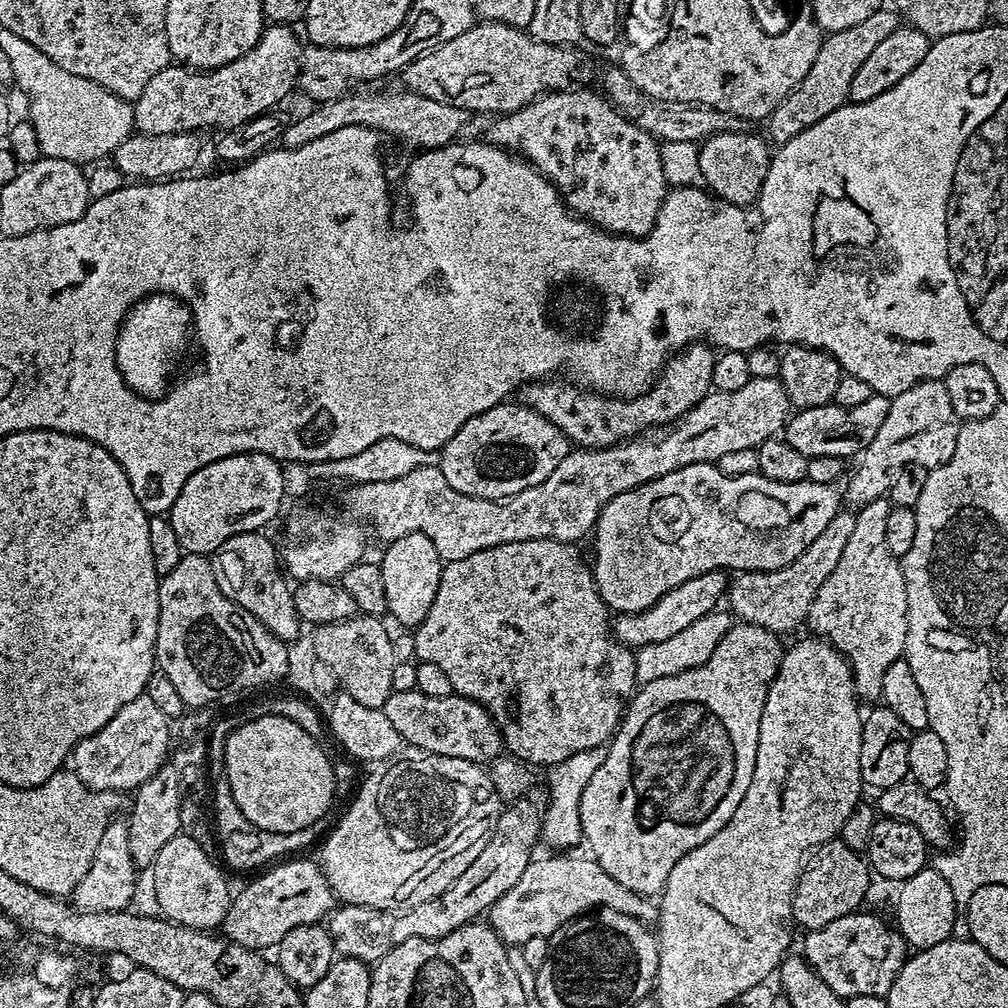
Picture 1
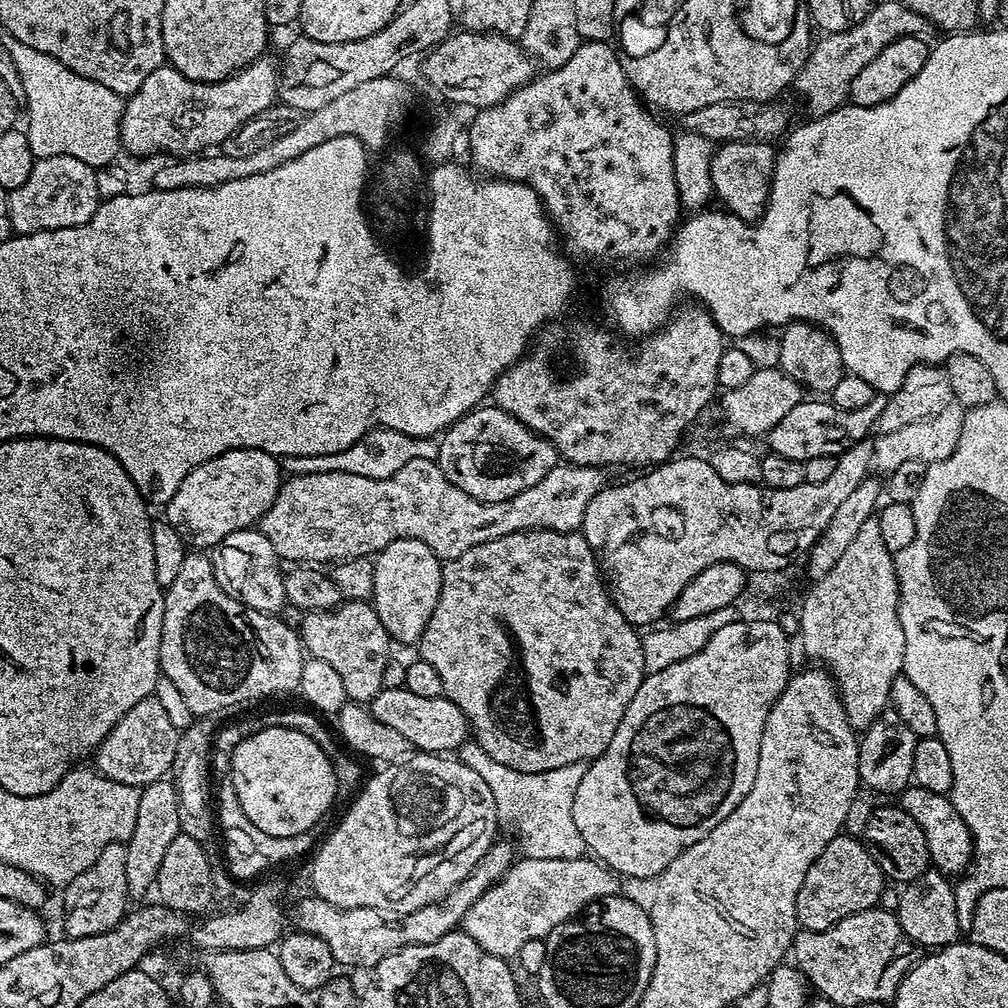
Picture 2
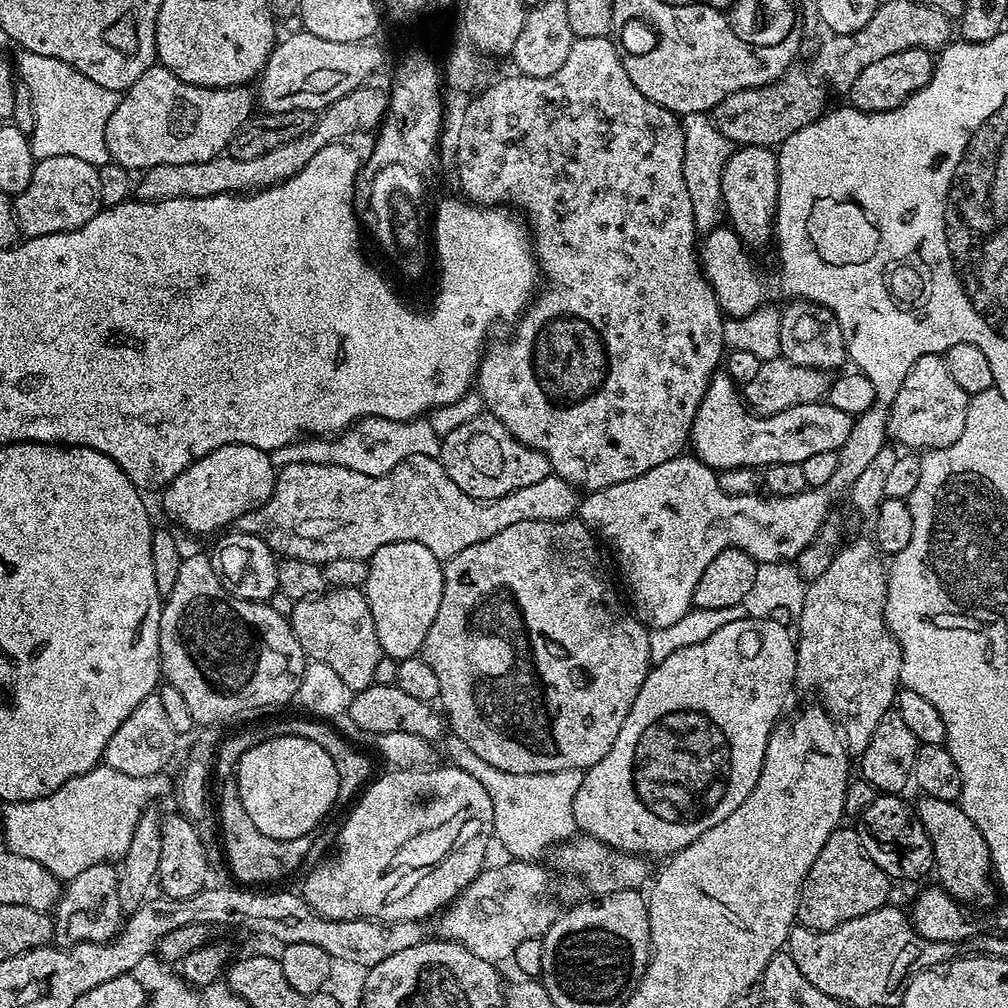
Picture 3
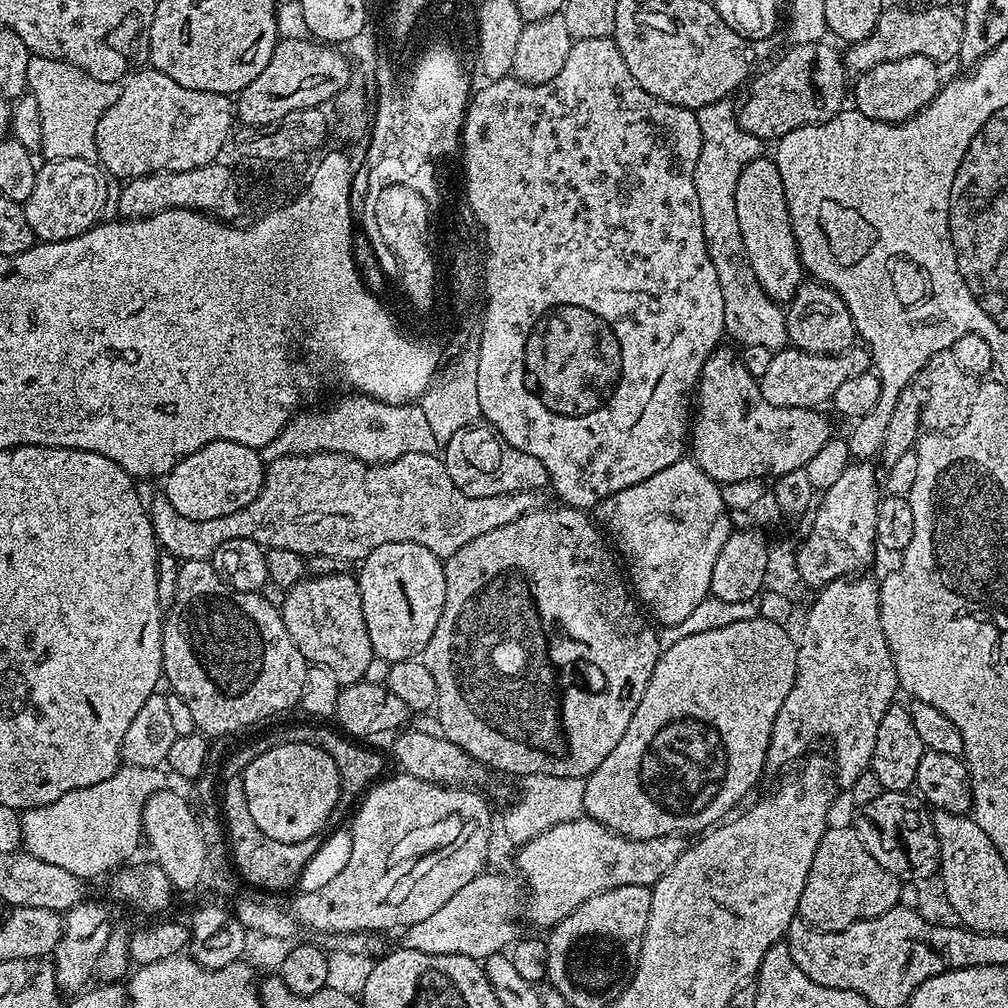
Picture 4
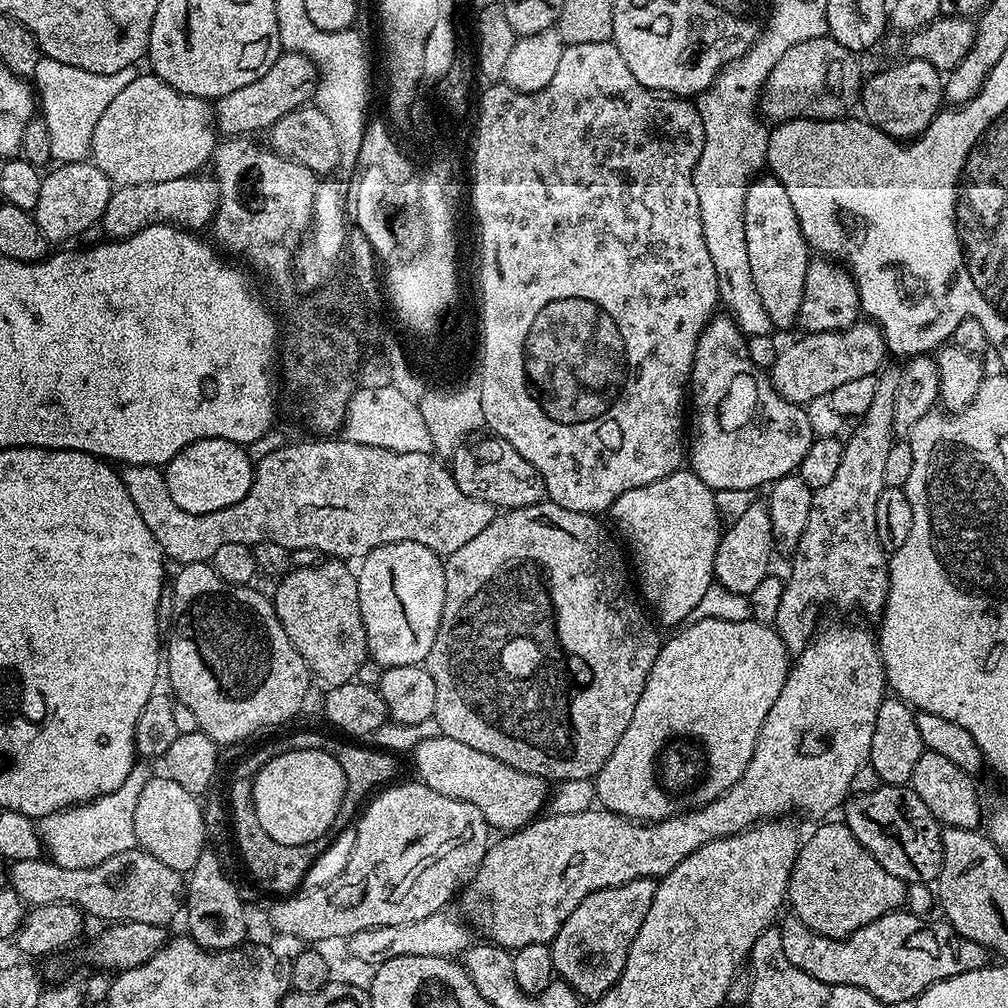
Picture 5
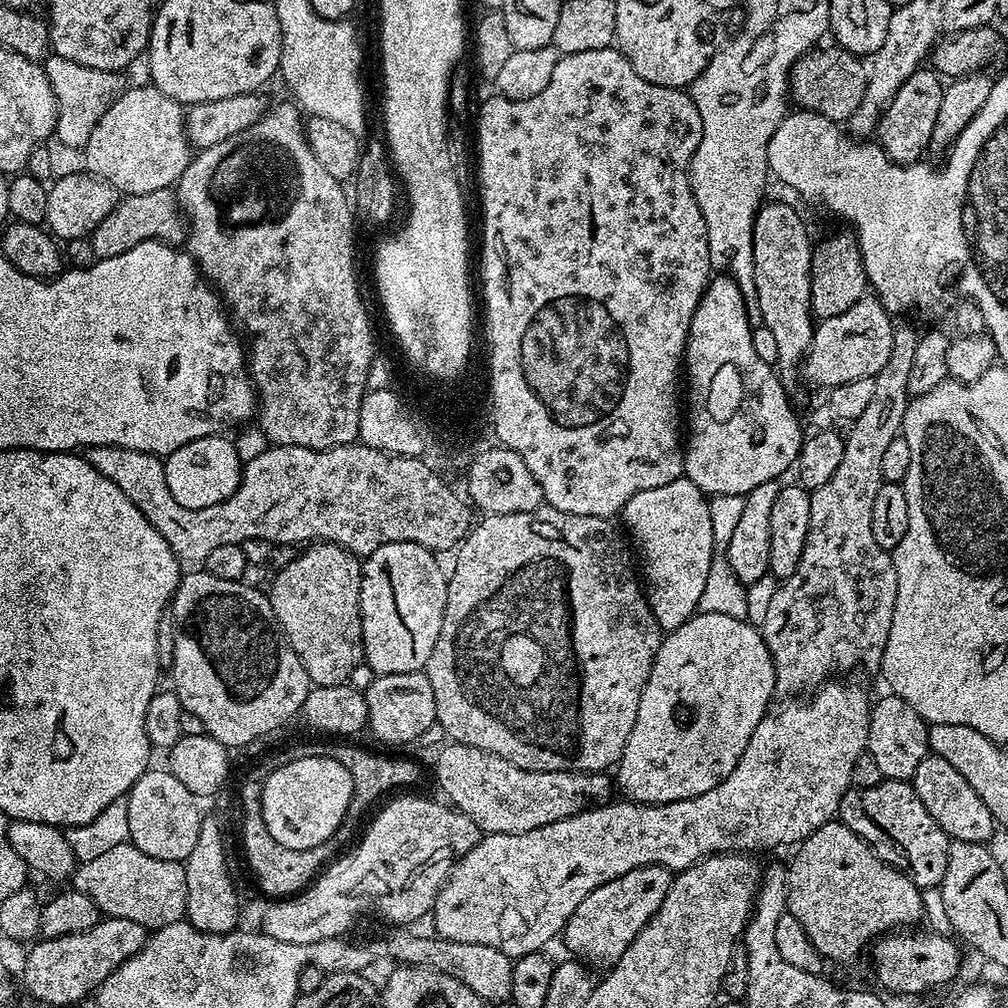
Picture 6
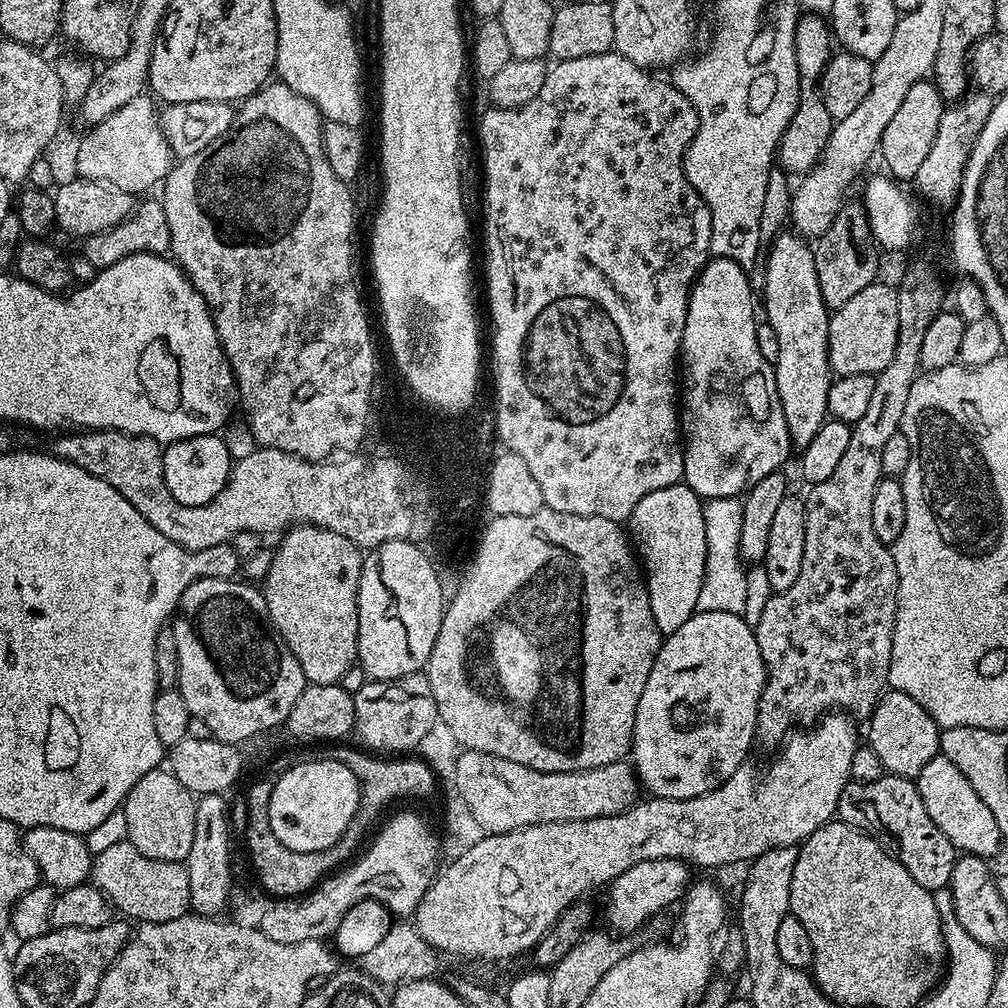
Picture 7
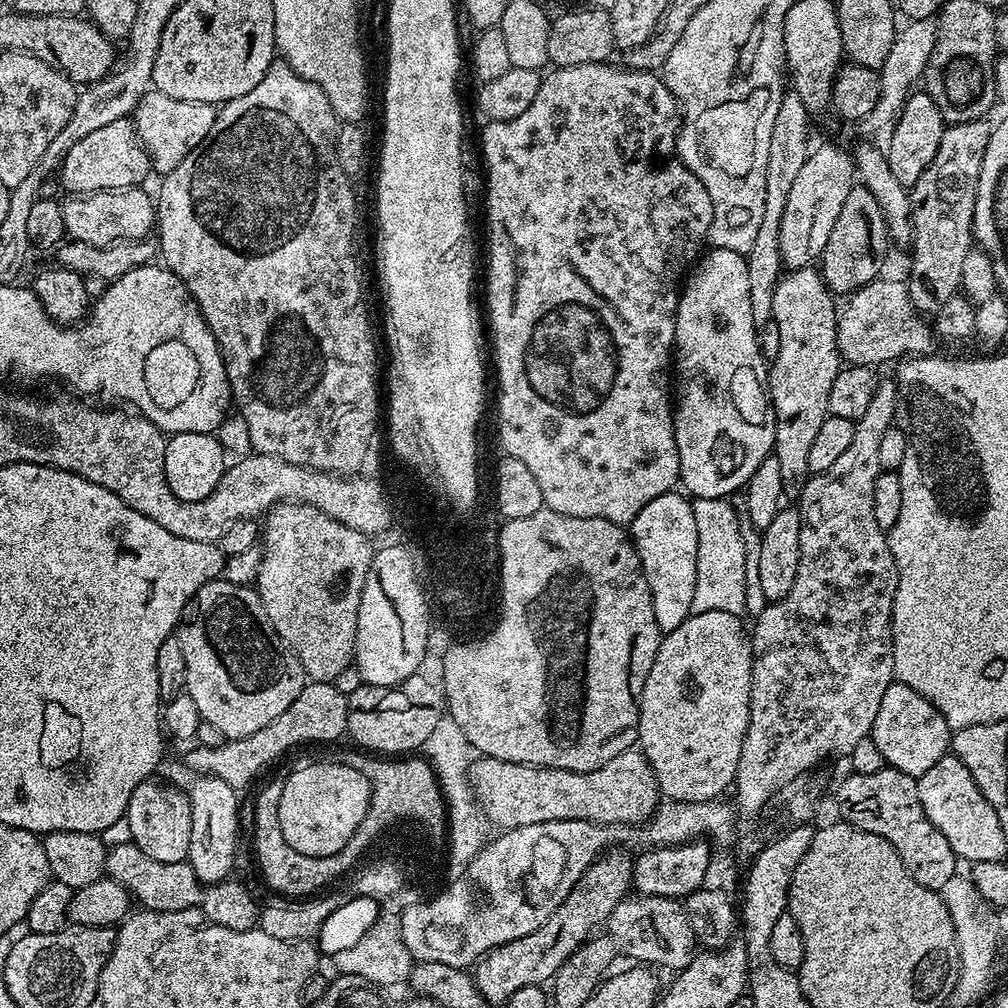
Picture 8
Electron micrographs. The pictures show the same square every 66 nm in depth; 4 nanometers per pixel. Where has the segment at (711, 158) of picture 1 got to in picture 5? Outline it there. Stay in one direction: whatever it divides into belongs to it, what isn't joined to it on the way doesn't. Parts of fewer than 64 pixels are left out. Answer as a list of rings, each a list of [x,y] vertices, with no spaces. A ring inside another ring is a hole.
[[[761,175],[746,190],[744,225],[746,254],[750,258],[750,274],[754,274],[754,290],[758,290],[758,298],[762,298],[762,306],[766,306],[773,329],[795,325],[800,318],[810,249],[802,234],[798,214],[794,214],[790,194],[786,194],[786,186],[775,175]]]

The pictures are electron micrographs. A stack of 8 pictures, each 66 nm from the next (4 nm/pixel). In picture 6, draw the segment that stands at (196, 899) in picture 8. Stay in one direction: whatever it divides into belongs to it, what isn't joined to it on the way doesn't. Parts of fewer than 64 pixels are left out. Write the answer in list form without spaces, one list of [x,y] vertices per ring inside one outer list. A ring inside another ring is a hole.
[[[130,841],[119,843],[96,858],[81,861],[70,877],[70,884],[73,891],[90,897],[103,915],[129,919],[152,932],[173,925],[187,915],[186,872],[183,863],[148,856]]]

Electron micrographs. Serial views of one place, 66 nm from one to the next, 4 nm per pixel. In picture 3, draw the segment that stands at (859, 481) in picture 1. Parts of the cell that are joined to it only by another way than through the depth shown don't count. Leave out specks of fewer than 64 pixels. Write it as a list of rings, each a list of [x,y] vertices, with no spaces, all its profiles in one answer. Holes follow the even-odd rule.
[[[935,352],[926,354],[918,358],[918,362],[914,362],[898,394],[892,398],[892,407],[888,410],[887,435],[891,439],[893,436],[897,445],[905,444],[908,447],[905,449],[908,450],[931,450],[950,446],[958,442],[958,437],[962,435],[962,426],[966,426],[969,399],[962,386],[954,382],[943,355]]]

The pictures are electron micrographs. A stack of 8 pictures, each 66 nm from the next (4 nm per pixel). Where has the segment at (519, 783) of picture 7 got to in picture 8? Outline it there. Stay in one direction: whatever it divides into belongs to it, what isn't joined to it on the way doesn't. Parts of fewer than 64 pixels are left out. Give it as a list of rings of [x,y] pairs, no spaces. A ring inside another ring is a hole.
[[[639,750],[618,754],[618,758],[610,758],[606,766],[593,772],[537,768],[534,764],[515,764],[493,756],[481,756],[480,760],[472,763],[468,776],[481,812],[484,812],[500,830],[555,820],[590,820],[605,826],[640,826],[652,819],[662,803],[654,770]]]

